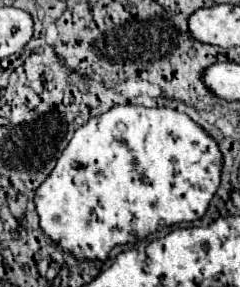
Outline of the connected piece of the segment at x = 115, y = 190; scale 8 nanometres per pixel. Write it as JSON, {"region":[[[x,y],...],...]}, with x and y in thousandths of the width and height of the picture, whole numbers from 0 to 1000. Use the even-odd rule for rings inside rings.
{"region":[[[488,366],[471,380],[454,380],[429,401],[388,408],[371,429],[354,429],[346,443],[329,443],[304,470],[304,484],[288,491],[288,505],[271,512],[271,526],[254,533],[254,547],[238,554],[229,589],[213,596],[213,610],[171,638],[171,652],[146,672],[146,714],[154,714],[154,742],[163,742],[163,770],[171,770],[171,798],[238,847],[254,854],[271,875],[304,882],[321,902],[363,902],[363,909],[438,909],[454,875],[479,854],[513,854],[513,847],[546,847],[546,840],[579,840],[604,833],[613,819],[754,777],[754,770],[821,770],[854,749],[863,735],[863,707],[879,707],[913,638],[921,638],[921,596],[929,596],[929,540],[913,526],[913,505],[896,498],[896,484],[838,443],[821,436],[788,401],[704,380],[704,373],[654,373],[654,380],[613,380],[613,373],[554,373],[554,366]]]}

